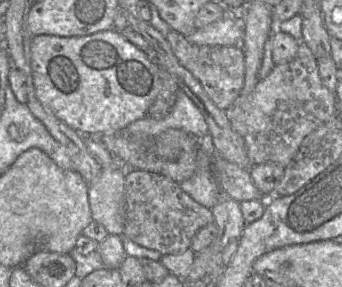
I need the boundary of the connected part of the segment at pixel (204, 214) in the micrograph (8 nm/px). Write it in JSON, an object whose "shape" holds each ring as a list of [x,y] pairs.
{"shape":[[[128,170],[125,179],[126,221],[124,238],[147,249],[160,252],[163,256],[180,254],[189,249],[193,238],[204,226],[214,221],[212,209],[206,208],[181,189],[181,184],[170,178],[146,171]]]}

